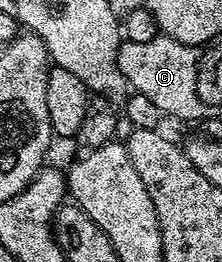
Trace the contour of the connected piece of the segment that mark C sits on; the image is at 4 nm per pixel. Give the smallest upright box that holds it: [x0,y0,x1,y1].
[118,34,204,119]

